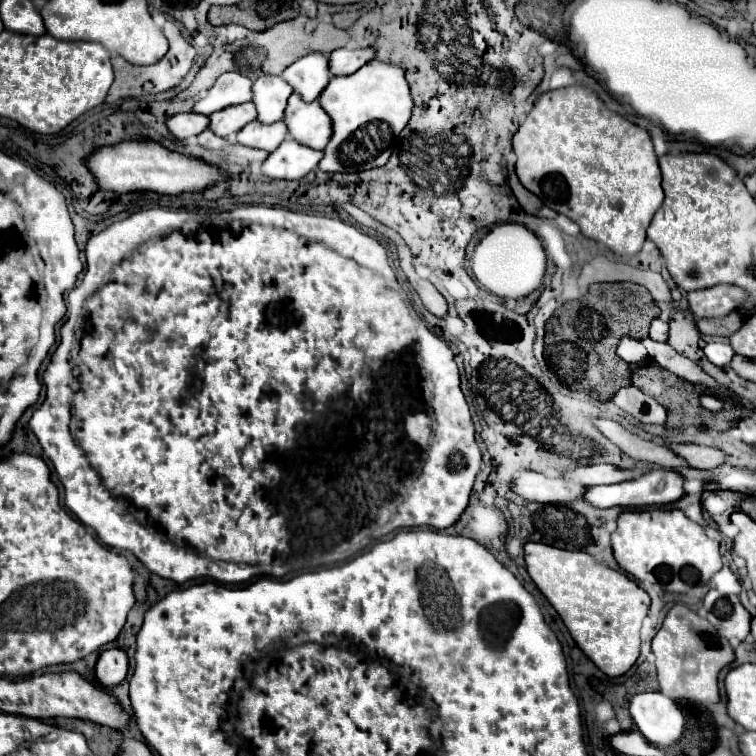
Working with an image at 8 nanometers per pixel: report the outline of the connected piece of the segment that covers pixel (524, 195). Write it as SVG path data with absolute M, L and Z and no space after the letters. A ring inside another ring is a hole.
M509 161L509 163L507 163L507 171L509 171L509 175L507 175L509 185L511 185L513 195L517 197L517 201L519 201L519 205L521 205L521 209L523 209L523 211L527 211L527 213L531 213L531 215L537 215L537 211L543 207L541 199L537 199L537 195L533 195L531 191L527 191L527 189L519 183L519 179L517 179L515 171L513 171L513 161Z

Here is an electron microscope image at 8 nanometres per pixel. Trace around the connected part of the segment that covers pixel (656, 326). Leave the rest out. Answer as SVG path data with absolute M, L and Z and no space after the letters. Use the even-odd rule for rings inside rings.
M655 319L655 321L651 323L649 337L655 339L655 341L667 341L667 329L669 329L667 323L663 323L661 319Z

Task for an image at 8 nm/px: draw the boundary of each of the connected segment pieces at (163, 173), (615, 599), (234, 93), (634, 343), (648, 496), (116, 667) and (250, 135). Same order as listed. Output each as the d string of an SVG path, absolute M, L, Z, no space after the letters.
M123 141L111 147L99 147L87 159L87 167L95 175L101 189L115 193L131 193L131 191L155 191L163 195L177 195L185 191L197 193L203 191L207 185L225 179L225 173L221 173L219 169L203 161L167 151L165 147L153 141Z
M527 543L525 563L527 563L529 577L533 579L537 589L545 595L545 599L553 605L553 609L559 613L561 621L569 629L577 647L607 677L619 677L625 671L629 671L639 657L639 629L649 611L649 603L651 603L649 595L641 587L637 587L627 575L615 569L609 569L607 565L599 563L595 557L591 557L585 551L565 551L565 549L557 549L543 543Z
M223 73L209 93L193 105L195 113L211 115L223 107L247 103L251 99L251 79L241 73Z
M619 339L615 355L619 359L623 359L625 363L639 363L647 357L647 351L645 351L643 343L637 339Z
M651 469L631 481L623 481L623 483L615 483L615 485L597 485L597 487L589 487L585 493L585 501L607 509L613 505L621 505L621 507L647 507L647 505L667 505L673 501L679 501L685 491L683 491L683 475L671 469Z
M105 649L95 665L97 679L103 687L119 685L129 671L129 659L123 649Z
M251 121L249 125L245 125L235 135L235 141L239 145L253 147L253 149L263 149L263 151L271 153L285 137L287 137L287 127L283 125L283 121L277 121L277 123L271 123L271 125Z

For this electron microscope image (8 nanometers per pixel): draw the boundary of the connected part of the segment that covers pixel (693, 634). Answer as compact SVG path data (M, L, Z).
M673 605L651 647L657 657L657 679L663 695L669 695L673 701L719 703L719 671L731 665L735 655L729 641L719 637L707 619L701 619L685 605Z

